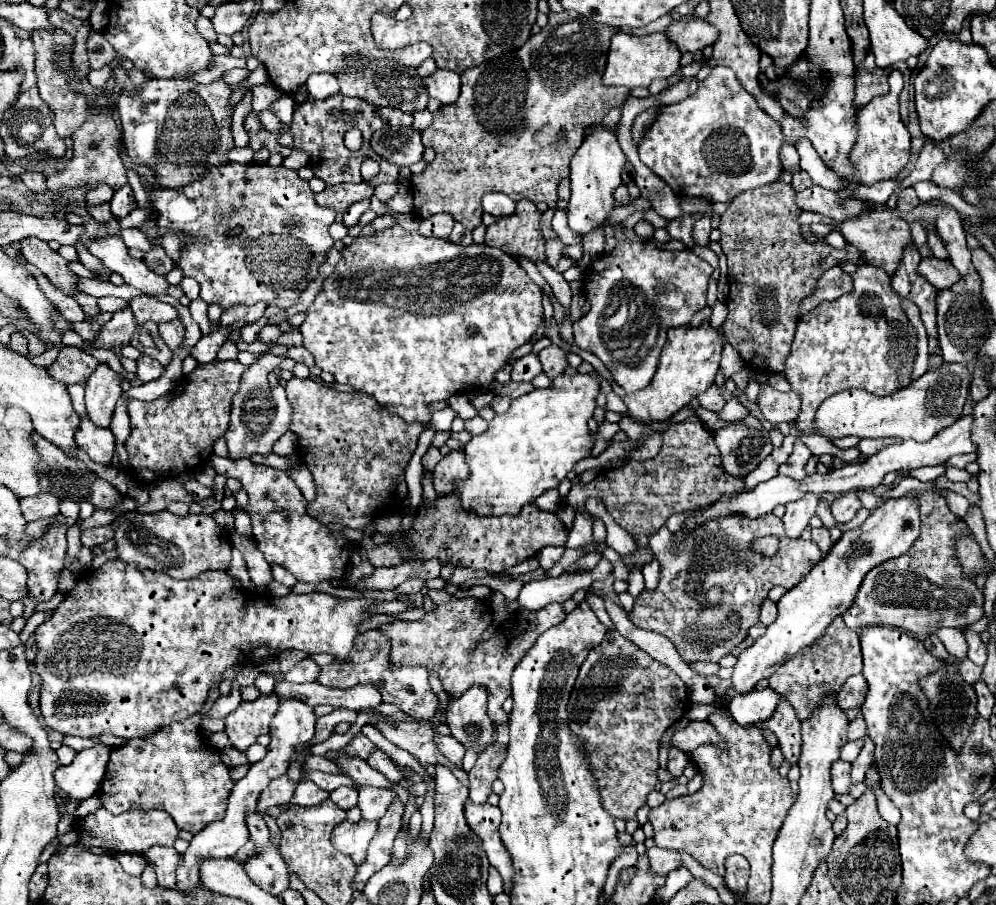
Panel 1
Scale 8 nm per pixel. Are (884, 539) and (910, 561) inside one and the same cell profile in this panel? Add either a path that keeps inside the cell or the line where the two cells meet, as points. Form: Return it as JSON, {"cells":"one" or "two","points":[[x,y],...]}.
{"cells":"two","points":[[859,589],[869,570],[887,560],[902,556],[911,549],[915,540],[919,537],[920,516],[918,500],[915,494]]}

